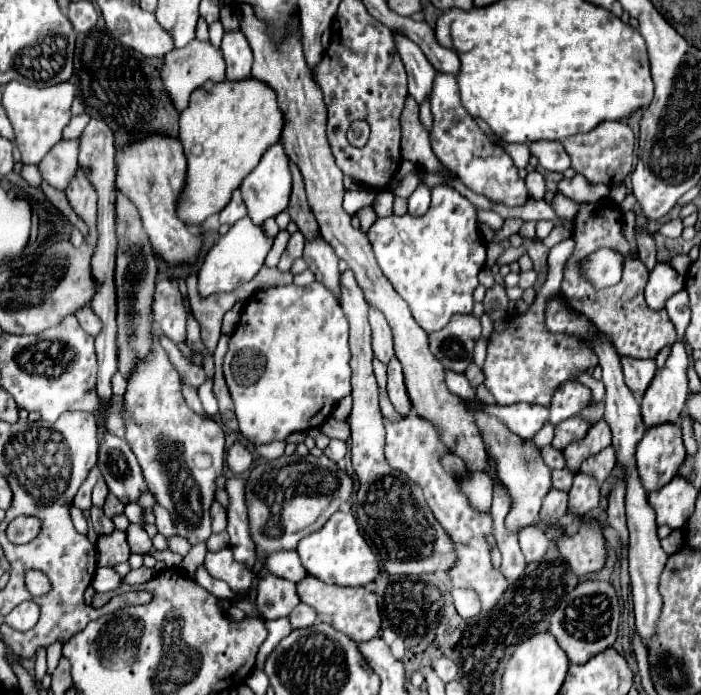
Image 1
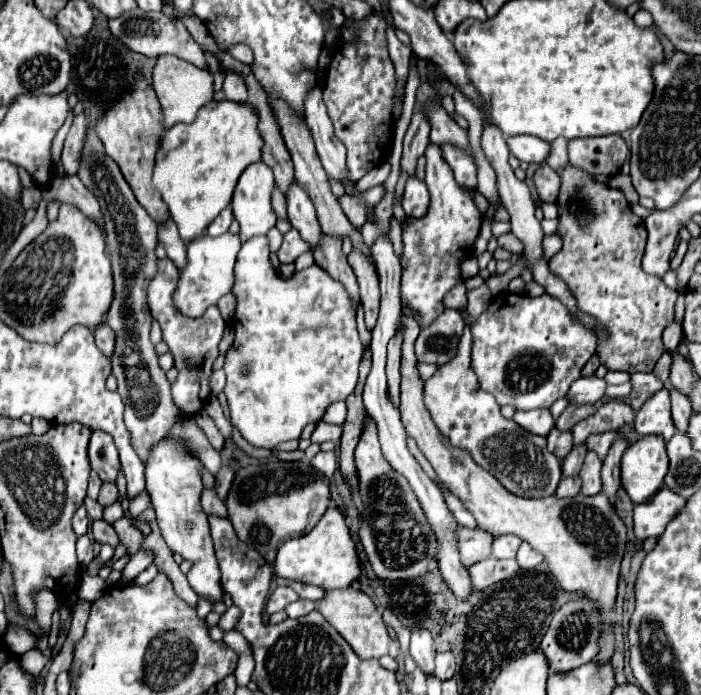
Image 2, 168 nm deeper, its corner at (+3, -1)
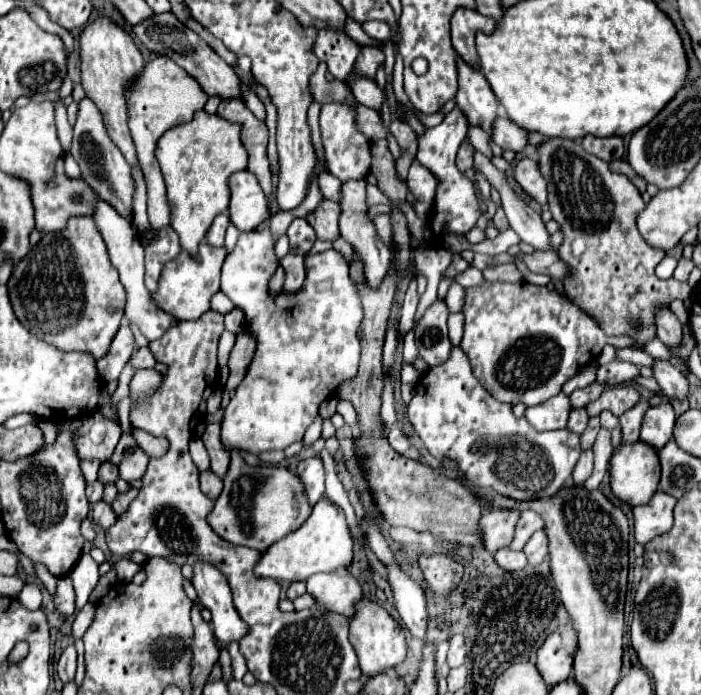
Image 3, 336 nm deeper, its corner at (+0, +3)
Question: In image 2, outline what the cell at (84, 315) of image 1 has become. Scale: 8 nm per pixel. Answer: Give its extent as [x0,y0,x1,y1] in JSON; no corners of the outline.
[93,322,115,358]

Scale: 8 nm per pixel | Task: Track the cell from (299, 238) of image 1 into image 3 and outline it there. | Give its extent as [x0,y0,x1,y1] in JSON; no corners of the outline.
[288,218,316,256]

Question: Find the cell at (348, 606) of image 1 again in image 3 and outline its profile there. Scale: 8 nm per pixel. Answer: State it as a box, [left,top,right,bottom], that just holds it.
[350,598,406,678]

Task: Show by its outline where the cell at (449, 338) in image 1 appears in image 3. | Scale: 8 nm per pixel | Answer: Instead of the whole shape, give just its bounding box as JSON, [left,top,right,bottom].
[414,300,452,368]

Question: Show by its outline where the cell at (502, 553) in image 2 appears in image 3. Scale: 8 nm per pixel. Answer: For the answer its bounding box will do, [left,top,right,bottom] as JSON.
[510,510,544,550]

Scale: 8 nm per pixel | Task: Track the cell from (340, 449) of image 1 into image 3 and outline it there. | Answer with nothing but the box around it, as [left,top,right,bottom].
[296,458,324,504]

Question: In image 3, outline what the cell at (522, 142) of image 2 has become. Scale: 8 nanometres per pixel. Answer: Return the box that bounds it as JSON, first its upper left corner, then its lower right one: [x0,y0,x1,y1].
[492,116,526,152]

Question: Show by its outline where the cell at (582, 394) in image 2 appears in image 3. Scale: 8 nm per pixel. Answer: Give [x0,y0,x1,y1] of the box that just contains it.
[598,360,640,386]

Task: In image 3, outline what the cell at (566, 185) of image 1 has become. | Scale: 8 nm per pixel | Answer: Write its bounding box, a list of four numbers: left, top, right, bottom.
[514,158,546,204]

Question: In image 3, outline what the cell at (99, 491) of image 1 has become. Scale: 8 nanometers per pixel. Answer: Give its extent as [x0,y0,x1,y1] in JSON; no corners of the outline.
[80,460,100,482]

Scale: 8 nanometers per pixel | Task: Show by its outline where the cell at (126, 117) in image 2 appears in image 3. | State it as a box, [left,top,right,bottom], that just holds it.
[80,16,144,164]

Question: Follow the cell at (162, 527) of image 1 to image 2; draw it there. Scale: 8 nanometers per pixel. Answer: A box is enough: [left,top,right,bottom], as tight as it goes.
[129,492,151,518]

